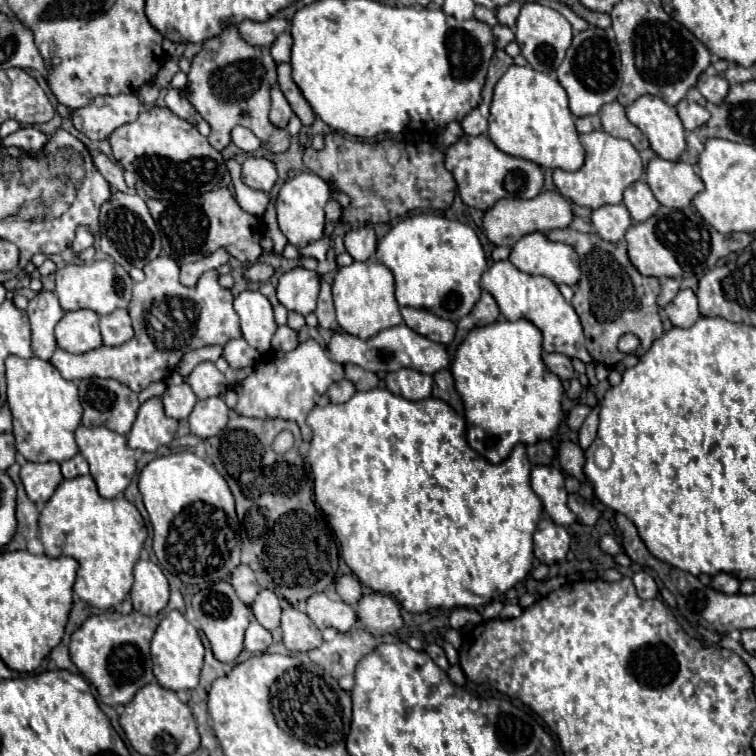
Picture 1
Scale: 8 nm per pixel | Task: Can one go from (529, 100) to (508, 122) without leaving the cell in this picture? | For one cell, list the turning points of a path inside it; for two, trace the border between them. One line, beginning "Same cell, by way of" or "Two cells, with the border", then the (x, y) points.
Same cell, by way of (510, 123)

